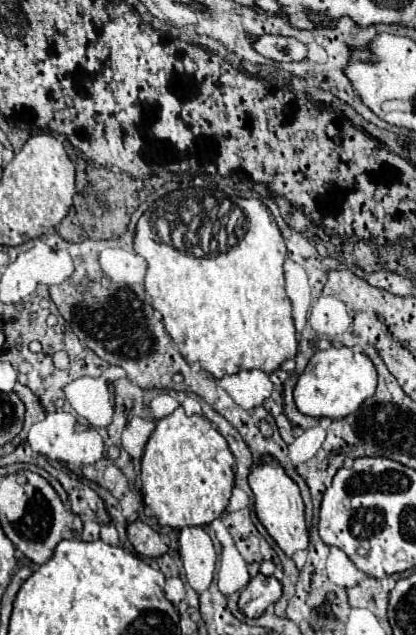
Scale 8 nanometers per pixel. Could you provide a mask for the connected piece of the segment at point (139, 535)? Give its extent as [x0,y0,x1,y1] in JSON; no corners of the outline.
[127,520,167,558]

